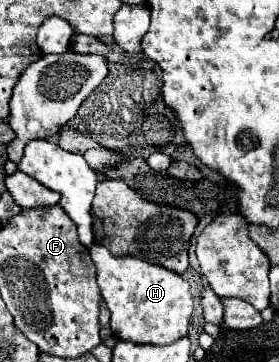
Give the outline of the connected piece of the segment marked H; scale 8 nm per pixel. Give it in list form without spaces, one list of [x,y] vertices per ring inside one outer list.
[[[97,243],[89,249],[89,253],[97,267],[97,283],[111,311],[111,331],[117,335],[117,339],[131,343],[169,345],[189,335],[193,297],[189,283],[179,273],[137,257],[115,257],[107,251],[107,247]]]

